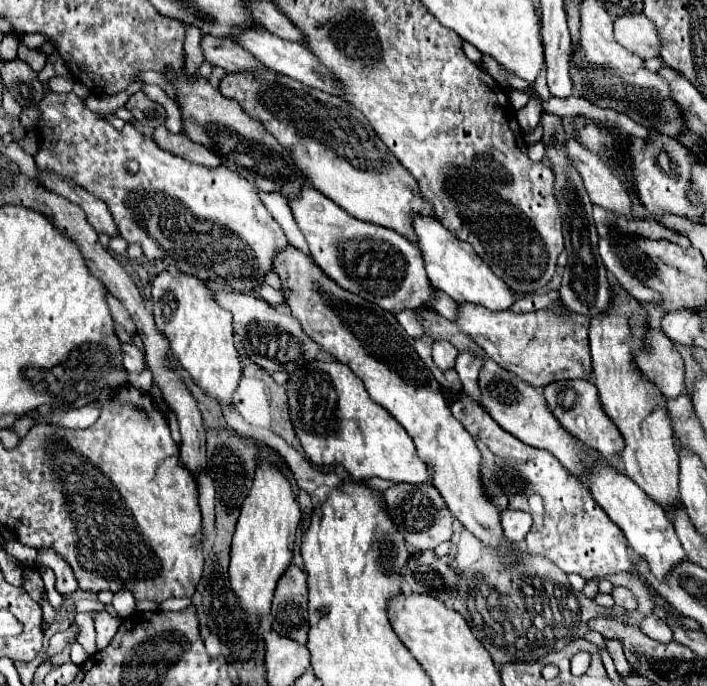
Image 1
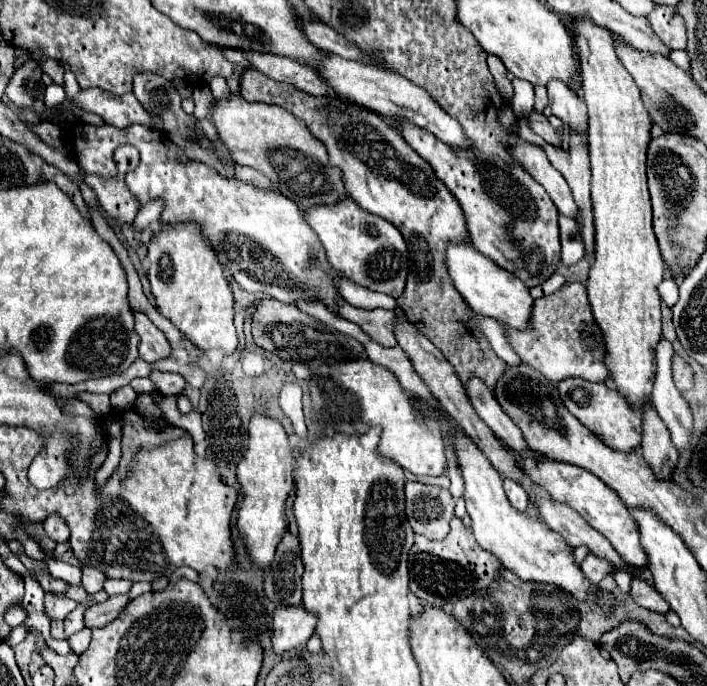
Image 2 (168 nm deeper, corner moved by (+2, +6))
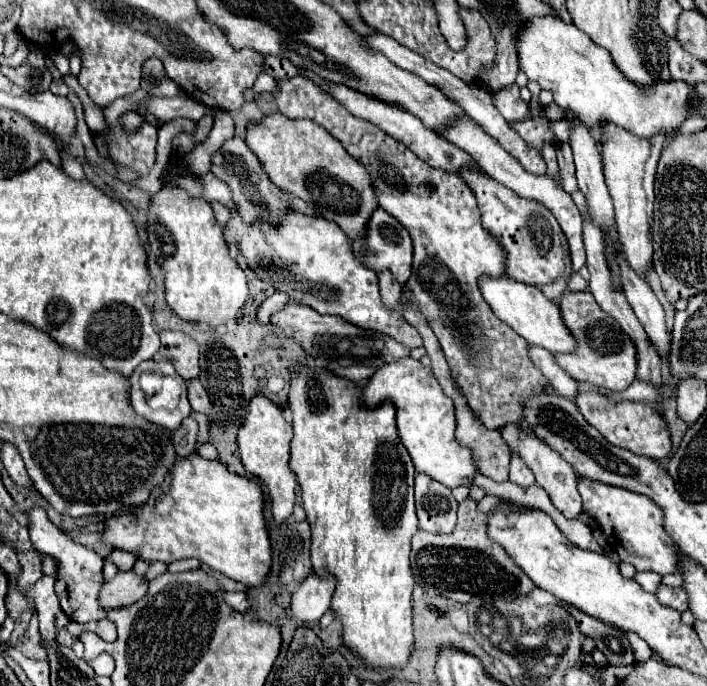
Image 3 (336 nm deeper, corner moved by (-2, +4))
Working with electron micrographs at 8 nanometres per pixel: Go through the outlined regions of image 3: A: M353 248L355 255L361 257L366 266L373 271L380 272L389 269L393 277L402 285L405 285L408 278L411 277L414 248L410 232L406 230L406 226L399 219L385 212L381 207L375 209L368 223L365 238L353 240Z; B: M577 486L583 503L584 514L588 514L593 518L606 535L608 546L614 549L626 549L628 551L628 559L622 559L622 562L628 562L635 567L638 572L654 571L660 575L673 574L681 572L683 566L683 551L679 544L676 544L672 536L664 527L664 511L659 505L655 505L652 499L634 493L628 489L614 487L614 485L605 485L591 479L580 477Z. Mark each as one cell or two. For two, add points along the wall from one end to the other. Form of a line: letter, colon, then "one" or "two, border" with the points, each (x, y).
A: one
B: one

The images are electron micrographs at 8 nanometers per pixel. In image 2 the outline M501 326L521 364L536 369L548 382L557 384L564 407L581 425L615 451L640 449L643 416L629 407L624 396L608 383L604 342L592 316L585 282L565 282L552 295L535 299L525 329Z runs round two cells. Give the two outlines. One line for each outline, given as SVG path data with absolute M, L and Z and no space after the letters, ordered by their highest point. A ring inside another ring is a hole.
M565 282L552 295L535 299L525 329L515 329L505 324L501 326L505 339L520 357L521 364L536 369L548 382L557 384L570 377L593 382L609 381L604 363L604 342L592 316L585 282Z
M570 377L557 383L564 407L581 425L592 431L605 445L615 451L630 452L640 449L643 416L629 407L622 394L608 382L593 382Z

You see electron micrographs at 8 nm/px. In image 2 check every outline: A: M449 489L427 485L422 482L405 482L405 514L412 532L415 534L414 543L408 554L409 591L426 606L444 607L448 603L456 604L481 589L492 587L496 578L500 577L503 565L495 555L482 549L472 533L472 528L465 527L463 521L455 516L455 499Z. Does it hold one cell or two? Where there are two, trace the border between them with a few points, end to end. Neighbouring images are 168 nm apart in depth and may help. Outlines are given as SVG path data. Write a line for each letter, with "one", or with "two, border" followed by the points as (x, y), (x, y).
A: two, border (455, 516), (450, 521), (448, 532), (444, 538), (431, 539), (421, 534), (415, 535)

